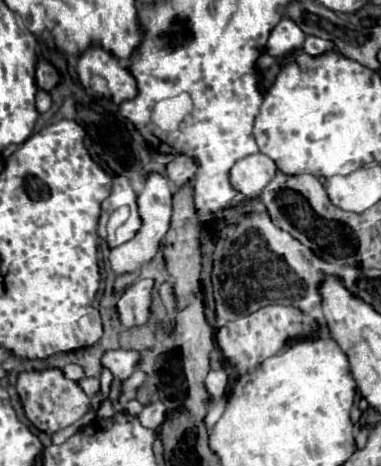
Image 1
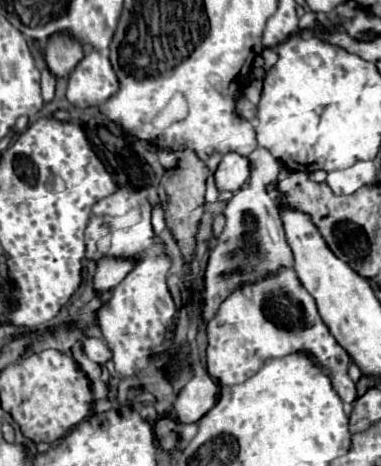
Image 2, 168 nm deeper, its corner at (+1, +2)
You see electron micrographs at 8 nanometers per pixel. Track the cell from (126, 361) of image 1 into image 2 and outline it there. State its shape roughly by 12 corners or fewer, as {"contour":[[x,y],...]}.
{"contour":[[86,337],[82,351],[104,365],[112,359],[102,339]]}

